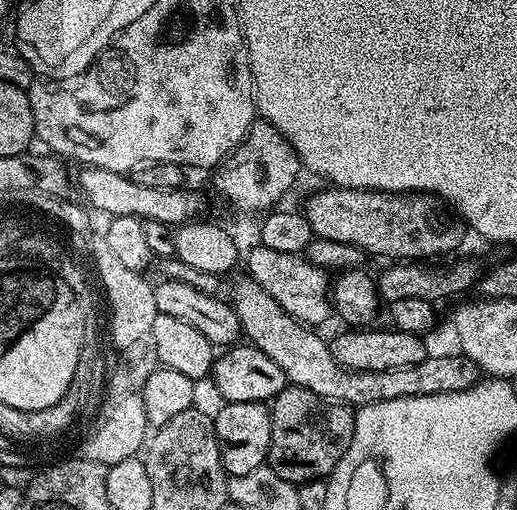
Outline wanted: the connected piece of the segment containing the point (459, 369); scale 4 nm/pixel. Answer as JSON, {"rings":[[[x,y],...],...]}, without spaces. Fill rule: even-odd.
{"rings":[[[251,276],[232,282],[230,301],[240,320],[245,339],[258,347],[278,368],[291,385],[301,386],[332,402],[343,402],[353,408],[378,404],[382,400],[398,400],[414,396],[434,396],[446,392],[462,392],[481,377],[480,371],[465,354],[436,354],[424,358],[416,366],[385,370],[350,370],[332,355],[331,345],[315,334],[311,325],[300,322],[274,296]]]}

